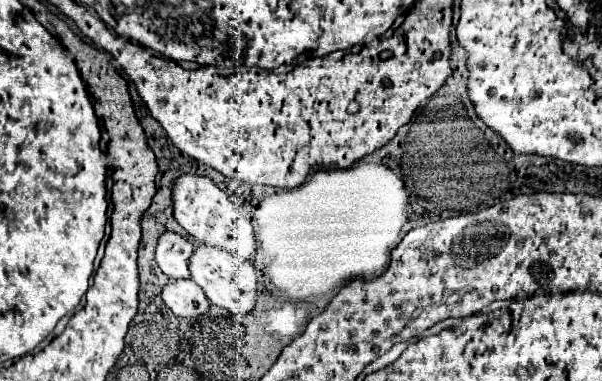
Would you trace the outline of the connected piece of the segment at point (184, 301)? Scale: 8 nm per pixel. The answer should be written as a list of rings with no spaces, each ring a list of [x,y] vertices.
[[[174,279],[162,289],[162,299],[178,317],[198,317],[210,307],[208,297],[192,279]]]

